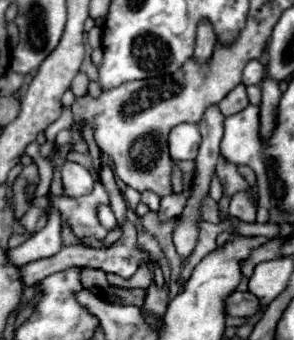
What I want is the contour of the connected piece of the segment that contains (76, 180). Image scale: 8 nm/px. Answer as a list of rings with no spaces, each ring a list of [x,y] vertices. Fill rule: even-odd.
[[[66,159],[66,161],[62,161],[60,173],[63,189],[66,189],[66,196],[80,197],[92,193],[94,179],[80,163]]]

